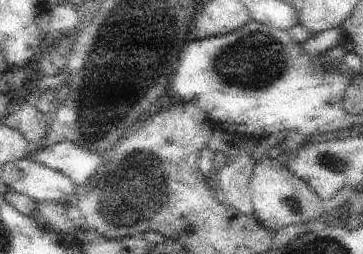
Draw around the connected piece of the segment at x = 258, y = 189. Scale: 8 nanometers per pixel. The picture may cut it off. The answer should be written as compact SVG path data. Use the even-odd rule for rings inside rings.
M268 154L256 163L250 180L250 194L255 218L270 230L278 231L284 226L310 222L320 218L324 212L324 202L320 200L318 194L304 180L300 180L289 166L269 158Z

